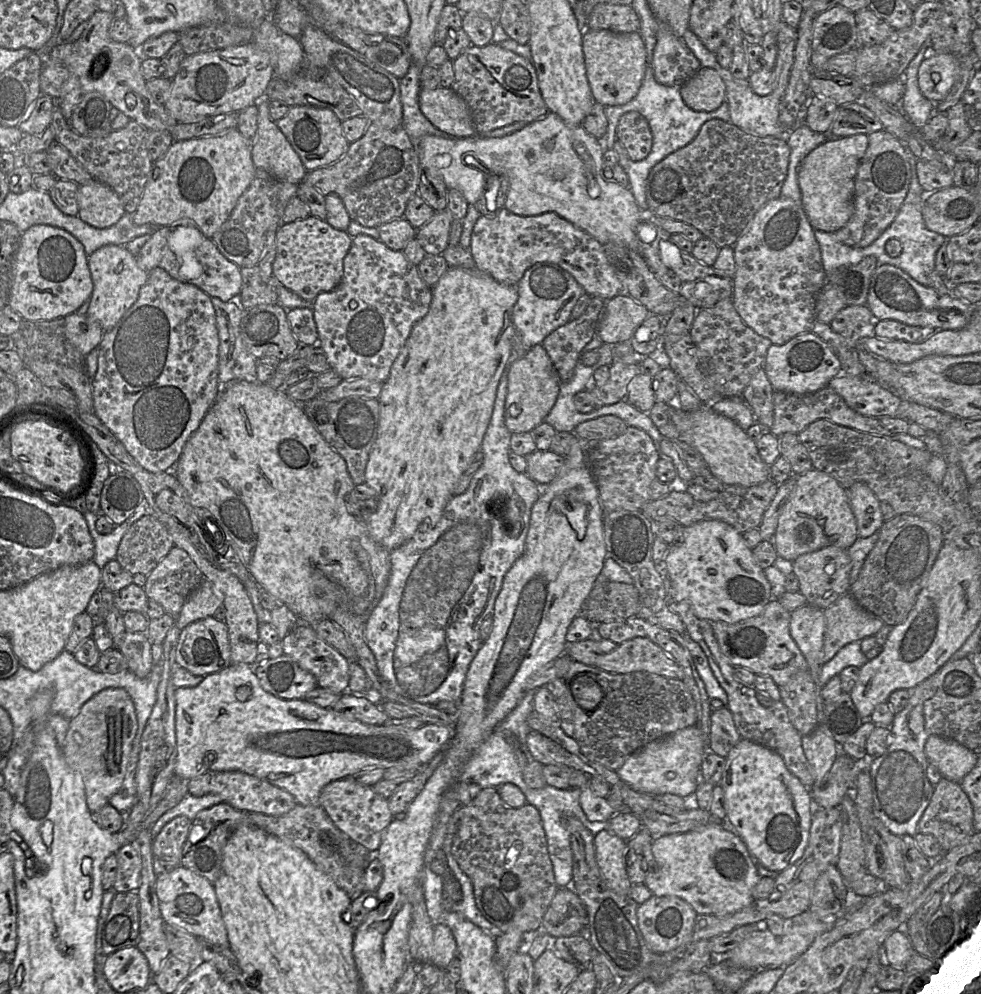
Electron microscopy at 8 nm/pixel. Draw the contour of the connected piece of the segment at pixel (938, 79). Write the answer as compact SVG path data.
M933 53L925 58L918 70L918 85L925 98L934 104L950 92L959 74L959 61L949 53Z

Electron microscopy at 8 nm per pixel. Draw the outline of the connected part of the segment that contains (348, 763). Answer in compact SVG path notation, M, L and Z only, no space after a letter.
M231 663L228 667L203 677L194 687L177 687L175 695L175 735L177 744L177 758L174 775L185 779L193 779L207 772L241 771L268 781L274 786L289 792L298 804L305 806L319 806L319 796L328 783L344 779L353 773L367 768L399 767L402 769L417 769L428 764L438 753L444 752L453 736L453 729L443 725L424 724L420 728L408 728L403 725L370 725L365 724L351 715L338 712L332 708L321 708L305 699L282 699L265 691L255 675L254 666L246 663Z

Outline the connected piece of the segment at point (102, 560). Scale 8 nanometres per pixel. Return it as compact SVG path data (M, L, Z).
M88 510L83 515L94 541L94 556L92 561L102 569L107 562L115 559L121 538L129 528L128 522L115 526L108 534L101 534L96 530L96 520L101 514Z

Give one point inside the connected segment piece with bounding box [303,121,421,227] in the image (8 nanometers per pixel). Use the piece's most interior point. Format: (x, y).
(363, 178)

